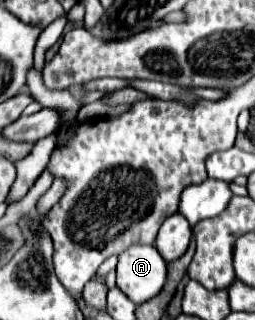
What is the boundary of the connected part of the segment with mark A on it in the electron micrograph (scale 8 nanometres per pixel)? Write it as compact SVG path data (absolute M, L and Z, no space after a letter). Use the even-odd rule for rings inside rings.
M131 245L119 253L117 287L135 303L153 299L165 285L167 263L155 245Z

